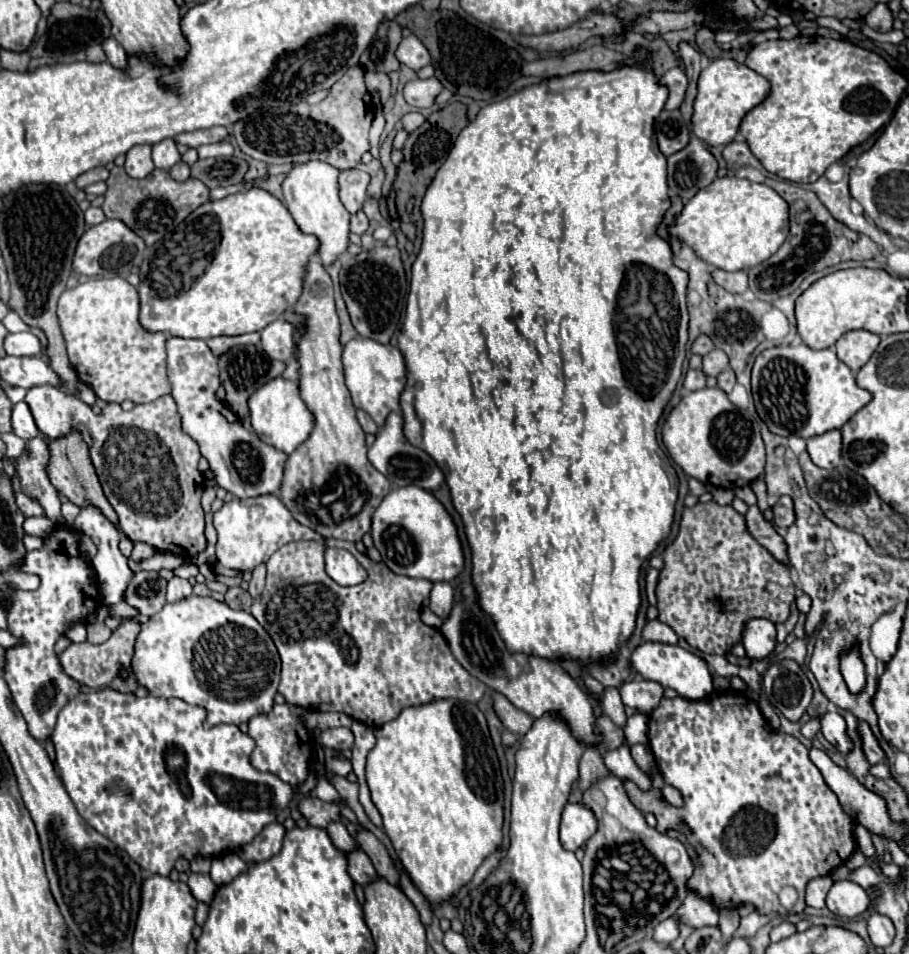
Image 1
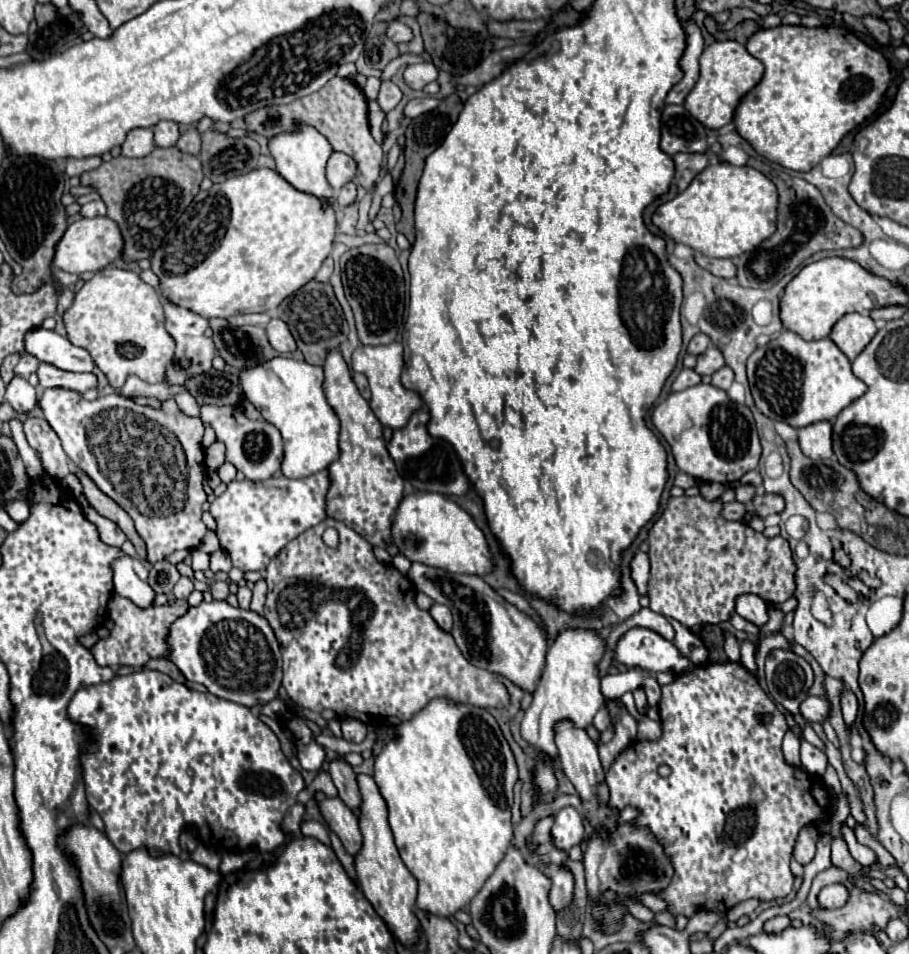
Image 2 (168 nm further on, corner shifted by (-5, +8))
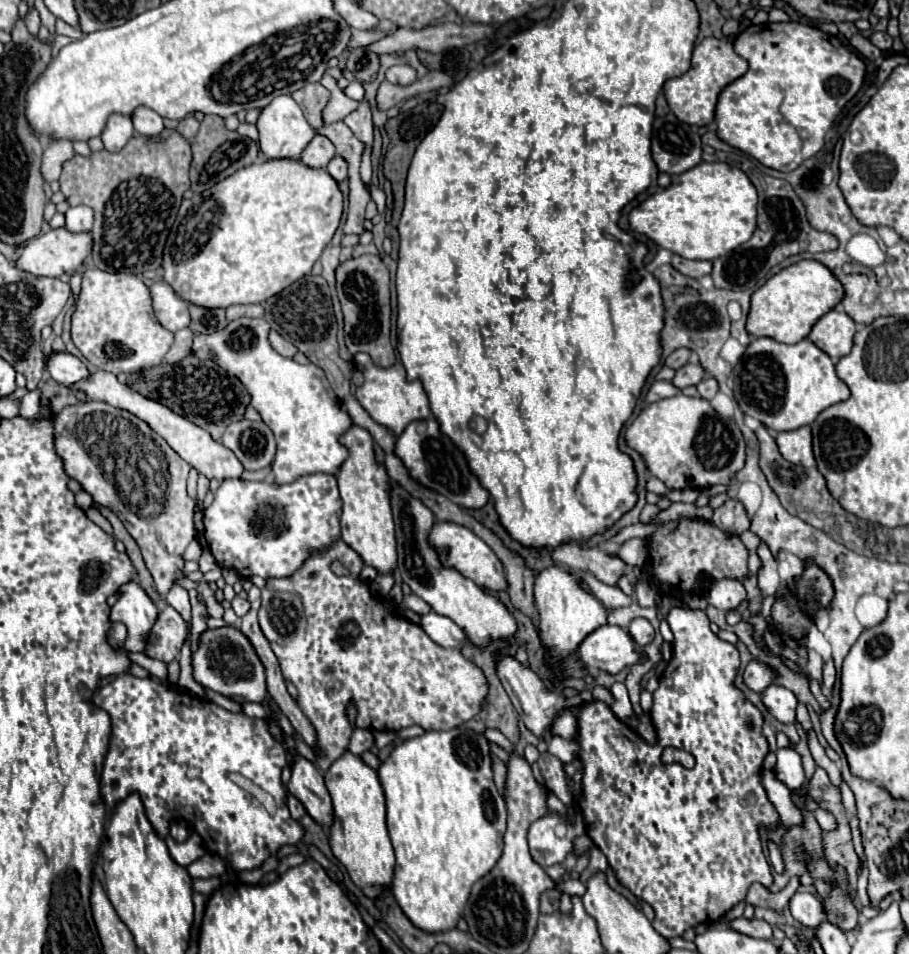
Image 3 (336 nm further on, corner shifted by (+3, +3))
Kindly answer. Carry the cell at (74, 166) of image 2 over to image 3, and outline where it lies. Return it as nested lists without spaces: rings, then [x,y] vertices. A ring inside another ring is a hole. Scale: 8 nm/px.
[[[53,138],[47,140],[43,158],[41,158],[41,174],[47,182],[59,180],[61,166],[65,160],[73,156],[73,144],[71,142],[53,142]]]

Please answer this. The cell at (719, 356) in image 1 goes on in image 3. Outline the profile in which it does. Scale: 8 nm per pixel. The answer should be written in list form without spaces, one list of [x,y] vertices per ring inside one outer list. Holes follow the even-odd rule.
[[[685,364],[683,368],[677,370],[677,374],[675,374],[675,378],[671,382],[679,390],[683,390],[687,386],[697,386],[703,376],[705,376],[705,370],[699,364]]]

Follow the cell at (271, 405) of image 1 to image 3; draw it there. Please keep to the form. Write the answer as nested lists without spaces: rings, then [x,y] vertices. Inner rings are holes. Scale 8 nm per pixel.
[[[237,318],[231,320],[225,330],[195,334],[191,352],[197,358],[209,358],[209,354],[215,354],[215,362],[247,386],[251,406],[257,408],[277,440],[277,456],[273,462],[277,484],[287,484],[299,476],[317,472],[335,476],[349,456],[339,438],[353,426],[353,420],[343,410],[319,366],[297,364],[271,348],[267,340],[269,328],[269,322],[263,318]]]

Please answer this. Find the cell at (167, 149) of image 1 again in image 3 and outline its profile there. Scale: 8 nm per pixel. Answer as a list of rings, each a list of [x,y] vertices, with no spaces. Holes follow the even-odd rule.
[[[137,106],[137,110],[133,110],[131,114],[131,120],[135,130],[143,136],[157,136],[165,128],[163,118],[157,112],[149,110],[147,106]]]

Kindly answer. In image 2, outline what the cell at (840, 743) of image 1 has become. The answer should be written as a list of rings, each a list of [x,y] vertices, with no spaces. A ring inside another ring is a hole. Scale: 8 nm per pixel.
[[[807,697],[801,703],[801,713],[811,723],[823,723],[823,721],[829,721],[831,703],[823,697]]]

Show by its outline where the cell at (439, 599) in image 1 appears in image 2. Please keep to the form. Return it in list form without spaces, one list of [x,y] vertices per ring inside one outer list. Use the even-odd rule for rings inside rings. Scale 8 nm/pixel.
[[[435,603],[431,609],[429,609],[429,613],[431,613],[431,617],[437,621],[437,625],[443,629],[443,631],[451,631],[451,611],[445,607],[445,605],[441,605],[441,603]]]

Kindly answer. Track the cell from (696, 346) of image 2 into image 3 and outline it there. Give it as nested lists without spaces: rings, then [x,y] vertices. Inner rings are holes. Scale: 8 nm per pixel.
[[[679,348],[679,350],[671,352],[671,354],[665,358],[665,366],[673,368],[673,370],[679,370],[681,366],[685,366],[685,364],[687,364],[689,356],[691,356],[691,352],[689,352],[687,348]]]

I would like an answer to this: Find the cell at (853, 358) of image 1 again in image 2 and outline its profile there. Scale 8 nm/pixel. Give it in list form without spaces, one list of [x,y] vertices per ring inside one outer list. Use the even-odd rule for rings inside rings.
[[[849,313],[835,323],[829,337],[847,355],[847,359],[853,361],[857,353],[861,353],[861,349],[869,345],[875,333],[877,333],[877,327],[867,313]]]

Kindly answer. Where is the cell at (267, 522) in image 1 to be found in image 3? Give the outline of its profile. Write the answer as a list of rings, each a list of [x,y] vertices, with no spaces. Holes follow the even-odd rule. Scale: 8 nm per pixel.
[[[311,474],[301,476],[289,484],[275,482],[247,482],[239,478],[227,478],[215,492],[213,504],[205,508],[205,536],[221,568],[233,568],[239,576],[261,576],[261,578],[285,578],[295,574],[309,556],[325,552],[333,546],[341,536],[339,526],[341,516],[341,498],[335,476],[329,474]],[[267,514],[271,514],[277,522],[269,522]]]

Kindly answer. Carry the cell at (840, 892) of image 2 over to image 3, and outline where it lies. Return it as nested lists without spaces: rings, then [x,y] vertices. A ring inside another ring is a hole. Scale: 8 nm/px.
[[[795,892],[793,898],[789,900],[789,910],[791,916],[807,928],[817,928],[825,918],[821,902],[807,892]]]

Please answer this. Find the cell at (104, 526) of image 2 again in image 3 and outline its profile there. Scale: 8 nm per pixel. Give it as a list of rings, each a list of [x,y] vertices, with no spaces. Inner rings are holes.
[[[91,506],[89,510],[87,510],[87,516],[89,516],[89,520],[93,520],[97,526],[101,526],[107,534],[113,534],[113,528],[111,528],[111,524],[109,524],[109,520],[95,508],[95,506]]]

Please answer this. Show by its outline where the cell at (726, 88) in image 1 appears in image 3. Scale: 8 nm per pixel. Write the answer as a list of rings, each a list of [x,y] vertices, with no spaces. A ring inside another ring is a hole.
[[[705,38],[693,50],[691,68],[683,76],[669,78],[663,84],[665,100],[671,108],[671,112],[681,122],[695,124],[695,126],[707,126],[715,118],[715,104],[717,104],[717,98],[719,98],[719,92],[729,82],[743,76],[745,72],[747,72],[747,60],[743,60],[727,40],[723,40],[723,38]]]

